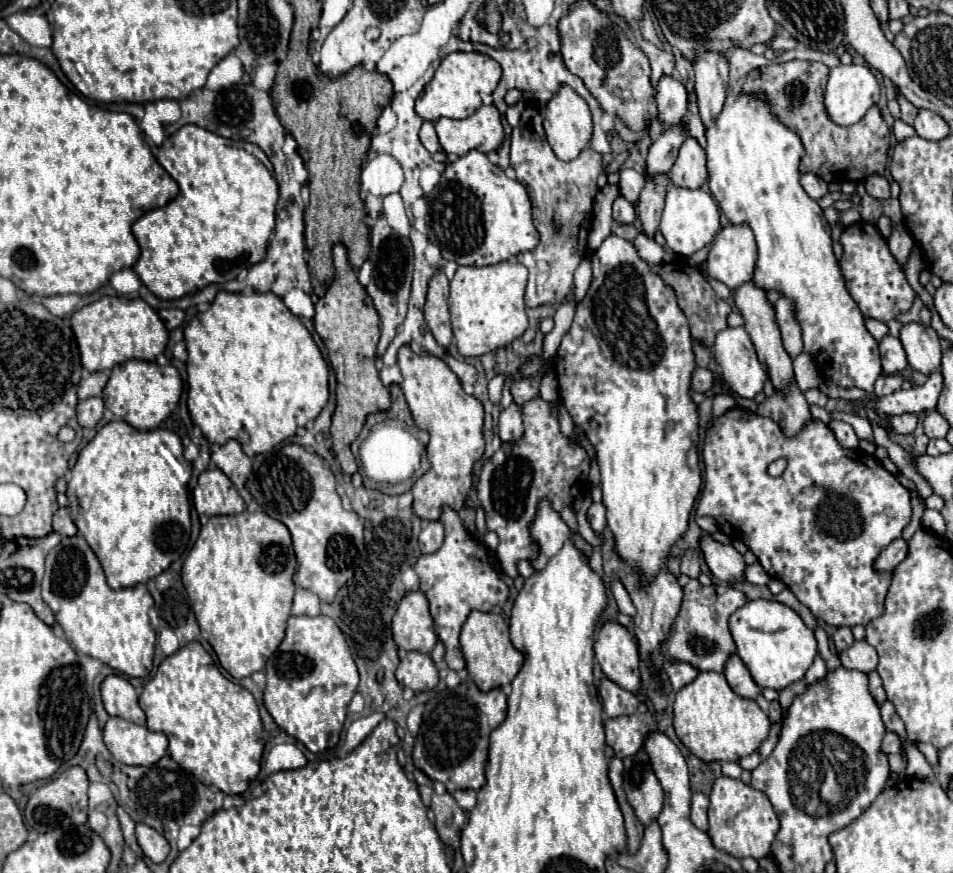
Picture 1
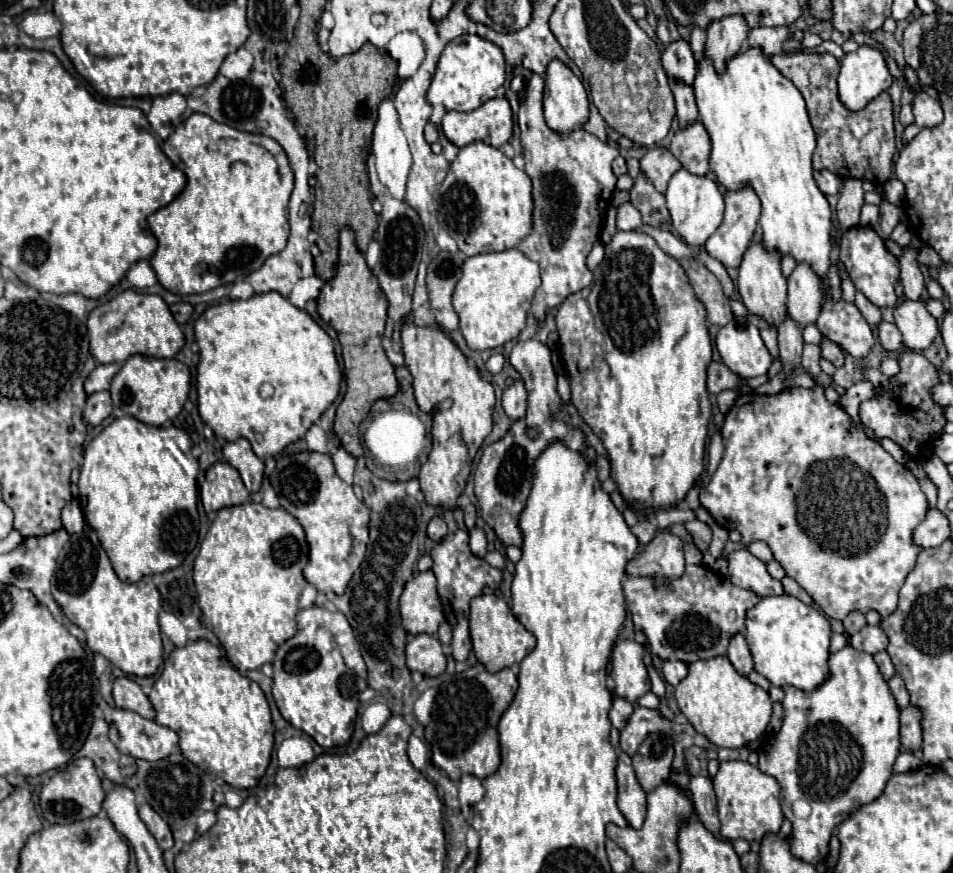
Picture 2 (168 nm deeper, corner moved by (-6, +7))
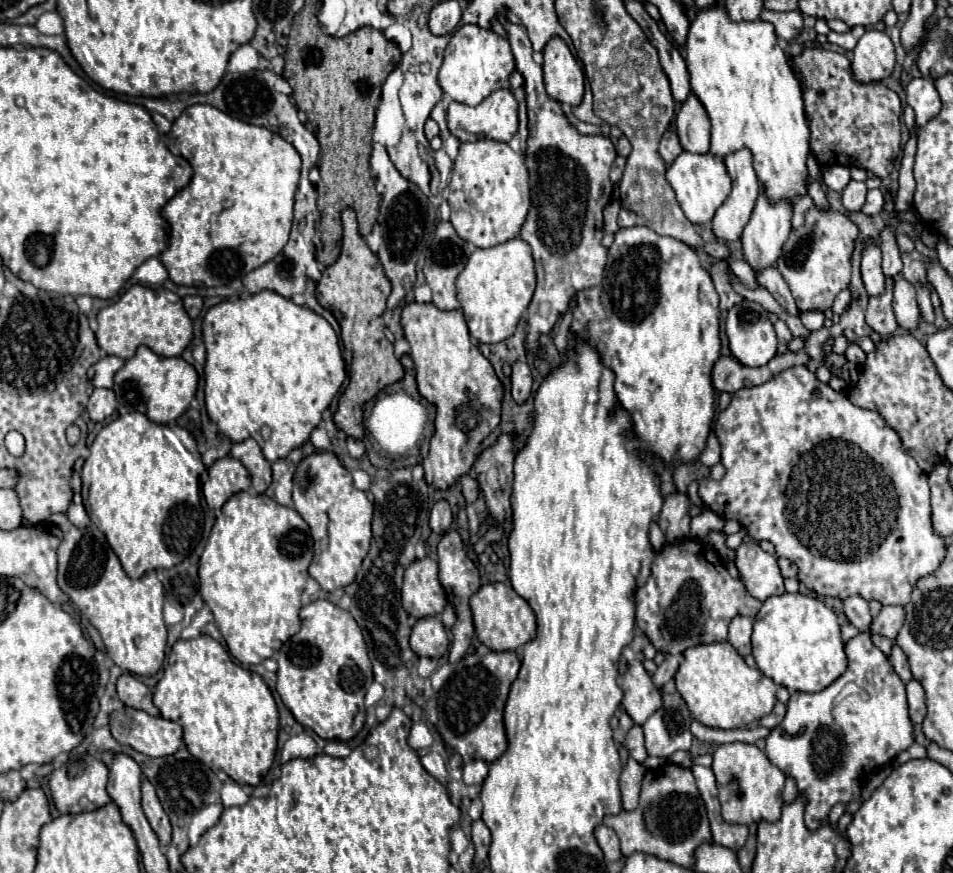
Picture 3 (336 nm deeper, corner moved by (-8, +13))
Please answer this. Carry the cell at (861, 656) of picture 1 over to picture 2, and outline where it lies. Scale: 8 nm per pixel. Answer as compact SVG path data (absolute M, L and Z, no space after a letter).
M865 626L859 634L851 636L851 646L867 654L877 654L887 648L887 636L879 630L879 626Z

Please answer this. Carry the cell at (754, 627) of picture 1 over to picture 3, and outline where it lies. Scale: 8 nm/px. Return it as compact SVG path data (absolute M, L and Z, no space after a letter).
M809 594L771 596L753 624L753 656L757 668L789 692L821 692L847 670L837 616L823 600Z

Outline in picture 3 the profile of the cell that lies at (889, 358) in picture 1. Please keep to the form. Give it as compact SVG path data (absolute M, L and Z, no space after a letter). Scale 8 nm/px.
M889 284L883 294L869 298L869 306L865 312L865 322L881 336L891 336L899 328L895 314L891 310L891 298L893 298L893 286Z

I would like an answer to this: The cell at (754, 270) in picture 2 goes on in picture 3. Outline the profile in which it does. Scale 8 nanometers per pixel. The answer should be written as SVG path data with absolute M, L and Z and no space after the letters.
M765 190L759 192L759 198L755 202L753 214L741 234L741 242L743 242L743 256L749 262L749 266L753 270L757 268L767 268L769 264L777 264L777 256L781 256L781 248L791 232L791 216L793 216L793 204L791 200L777 200L771 202L765 194Z

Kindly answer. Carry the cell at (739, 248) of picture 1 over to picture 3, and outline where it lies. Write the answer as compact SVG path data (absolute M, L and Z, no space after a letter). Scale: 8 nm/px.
M741 148L727 154L725 164L733 180L733 188L715 212L713 232L717 238L735 242L741 236L755 208L755 200L759 196L759 180L753 170L749 148Z

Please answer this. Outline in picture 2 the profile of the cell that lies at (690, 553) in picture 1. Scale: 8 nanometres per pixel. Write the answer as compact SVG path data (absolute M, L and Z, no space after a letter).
M699 520L687 522L685 528L691 532L693 544L699 548L699 552L705 554L707 548L709 548L709 544L711 544L711 528L705 522L699 522Z

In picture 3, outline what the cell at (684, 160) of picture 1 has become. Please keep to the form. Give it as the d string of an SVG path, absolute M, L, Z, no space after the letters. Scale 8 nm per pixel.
M689 94L689 98L681 104L681 110L677 112L675 128L681 138L681 146L685 150L701 152L701 154L709 150L711 124L705 106L699 102L695 94Z

